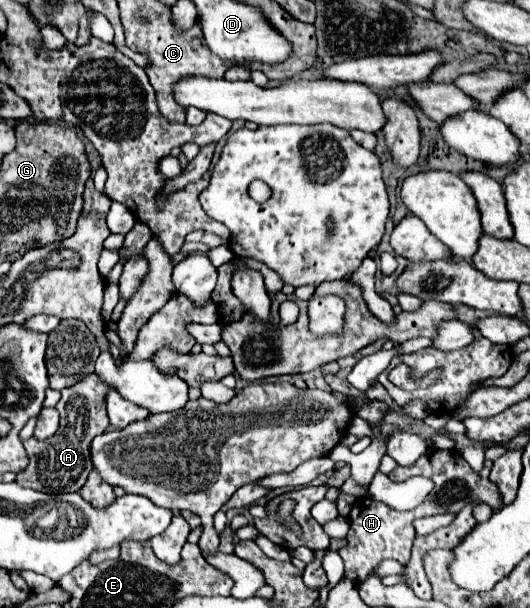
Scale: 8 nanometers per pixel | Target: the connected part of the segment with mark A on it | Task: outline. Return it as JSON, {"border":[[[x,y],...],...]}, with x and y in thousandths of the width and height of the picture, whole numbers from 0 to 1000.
{"border":[[[181,612],[158,618],[140,635],[117,641],[117,655],[106,664],[106,674],[113,678],[113,704],[109,704],[106,717],[98,717],[98,720],[91,720],[83,727],[60,727],[64,730],[60,737],[53,737],[53,727],[49,727],[49,743],[53,743],[57,763],[53,763],[53,770],[45,770],[30,783],[30,793],[38,799],[60,803],[60,806],[72,806],[72,809],[87,809],[87,813],[117,813],[117,809],[151,809],[155,806],[166,780],[174,776],[170,727],[177,724],[177,717],[200,711],[200,704],[208,701],[208,691],[204,691],[204,681],[200,681],[200,651],[204,651],[208,641],[215,641],[215,635],[189,625],[189,618]]]}

